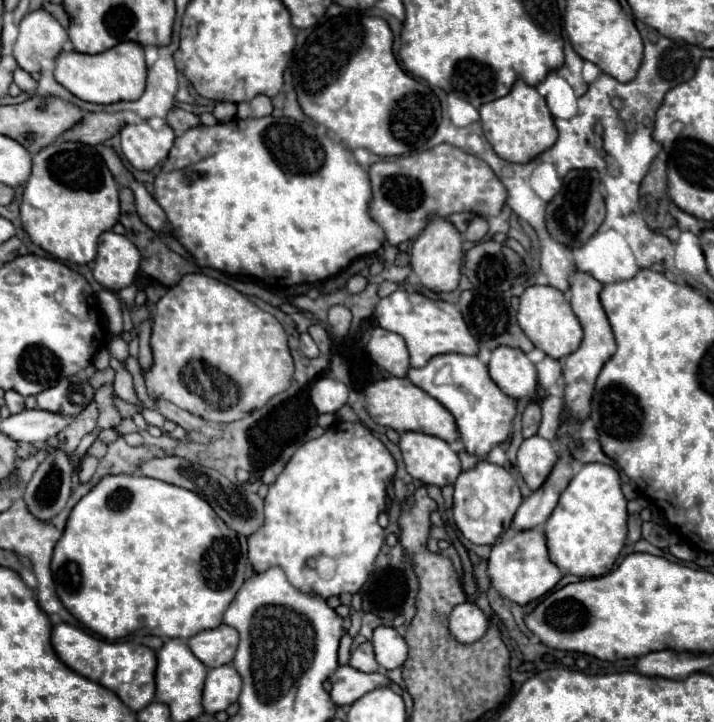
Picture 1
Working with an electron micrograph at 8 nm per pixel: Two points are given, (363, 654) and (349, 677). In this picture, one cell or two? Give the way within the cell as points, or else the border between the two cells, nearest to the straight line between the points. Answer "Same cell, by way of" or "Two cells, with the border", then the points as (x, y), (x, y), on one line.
Two cells, with the border (348, 665), (352, 666), (353, 668), (356, 668), (357, 670), (360, 670), (361, 672), (366, 673), (378, 672), (381, 670)

